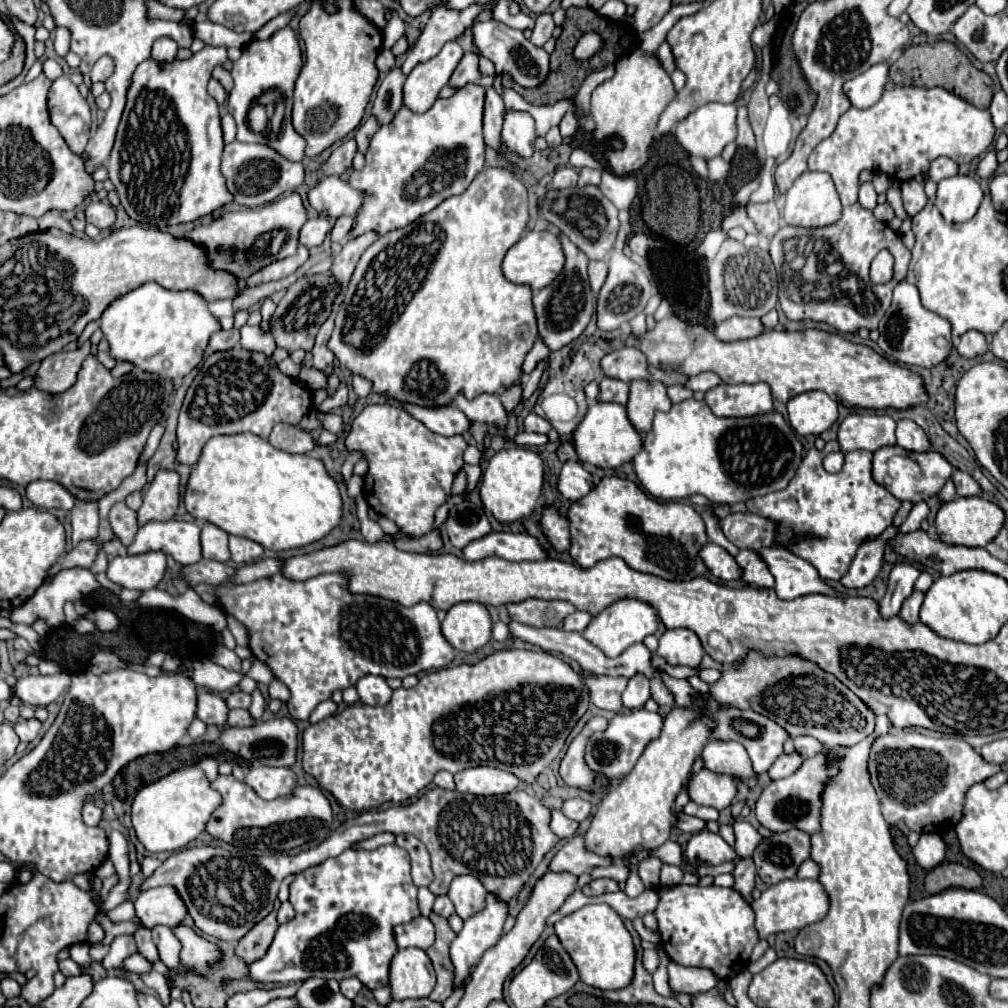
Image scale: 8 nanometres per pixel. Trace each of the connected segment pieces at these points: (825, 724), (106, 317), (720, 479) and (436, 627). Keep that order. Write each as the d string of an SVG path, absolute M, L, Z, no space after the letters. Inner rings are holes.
M748 652L744 660L722 670L720 680L710 684L708 696L722 708L752 708L780 724L792 738L808 734L830 748L854 746L874 730L874 714L870 708L836 676L802 656L764 656L762 652Z
M148 282L116 298L104 310L100 330L110 344L114 360L126 360L140 370L176 380L202 362L208 338L220 330L220 322L208 312L206 300L196 292L172 292L156 282Z
M690 398L674 404L670 412L656 414L652 430L648 430L642 438L642 450L632 458L632 466L642 488L654 498L684 500L692 494L702 494L714 504L736 504L786 488L796 474L802 456L802 444L782 414L768 412L750 418L718 418L706 402Z
M202 558L196 564L184 568L184 578L188 580L190 586L196 586L200 582L212 584L218 592L218 606L248 628L252 654L264 664L268 664L274 676L288 686L290 690L288 710L290 716L296 720L308 720L312 710L322 700L330 698L334 690L344 690L348 686L354 686L356 680L366 674L376 674L384 678L404 678L410 674L416 676L420 672L440 670L448 666L456 656L452 644L442 636L438 616L428 602L418 602L406 608L378 596L350 594L346 576L338 572L320 574L304 582L294 582L284 578L282 574L276 574L244 586L230 582L234 572L236 570L232 566Z

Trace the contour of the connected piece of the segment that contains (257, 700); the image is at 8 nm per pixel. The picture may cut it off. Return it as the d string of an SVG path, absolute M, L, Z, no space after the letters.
M256 690L256 692L252 694L252 706L248 708L248 712L250 712L250 716L252 716L254 720L260 720L262 714L264 714L264 708L266 708L266 702L264 702L260 690Z

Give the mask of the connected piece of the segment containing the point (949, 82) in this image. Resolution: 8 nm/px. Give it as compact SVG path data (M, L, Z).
M938 40L936 44L910 46L904 54L890 66L890 80L896 86L940 86L964 100L968 100L976 108L988 108L992 102L992 80L982 70L974 68L966 54L962 54L952 42Z

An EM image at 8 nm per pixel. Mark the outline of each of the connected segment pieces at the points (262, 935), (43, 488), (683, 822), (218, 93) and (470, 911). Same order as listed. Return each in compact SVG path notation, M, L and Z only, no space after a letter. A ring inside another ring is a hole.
M276 899L274 908L264 920L260 920L238 944L236 944L236 954L244 960L244 962L254 962L258 958L262 958L268 950L268 946L272 944L272 938L278 930L279 923L276 920L277 912L281 902Z
M36 480L26 486L26 498L44 510L52 508L62 508L62 510L72 510L76 498L58 482L52 480Z
M674 810L674 816L676 816L676 826L682 830L682 832L700 832L706 828L706 822L700 820L700 818L694 818L694 816L688 816L684 812L676 812Z
M214 78L208 82L208 94L210 94L218 104L222 104L222 102L226 100L226 96L228 96L228 94L226 94L226 90L222 88L222 84L220 84L220 82L216 82Z
M458 876L452 880L448 898L454 902L456 914L466 920L468 916L474 916L476 912L484 910L486 904L486 888L476 880L474 876Z

